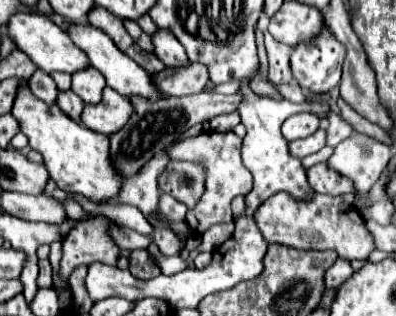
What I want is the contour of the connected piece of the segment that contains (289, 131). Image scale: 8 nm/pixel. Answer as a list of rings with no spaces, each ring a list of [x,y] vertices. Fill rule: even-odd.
[[[299,113],[293,115],[289,119],[285,119],[281,131],[283,137],[287,141],[295,141],[295,139],[305,139],[309,135],[313,135],[319,129],[319,117],[315,113]]]

